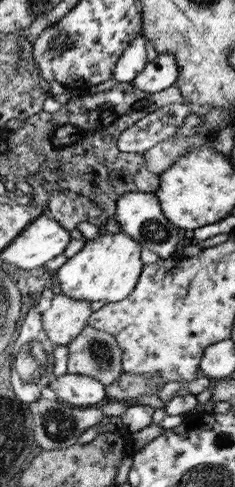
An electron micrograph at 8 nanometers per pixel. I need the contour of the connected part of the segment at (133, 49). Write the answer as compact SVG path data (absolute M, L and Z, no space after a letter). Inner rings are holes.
M140 29L138 35L134 36L132 44L122 52L122 56L118 59L114 67L112 78L117 82L130 82L141 73L148 62L146 55L146 38L144 38L144 30Z

